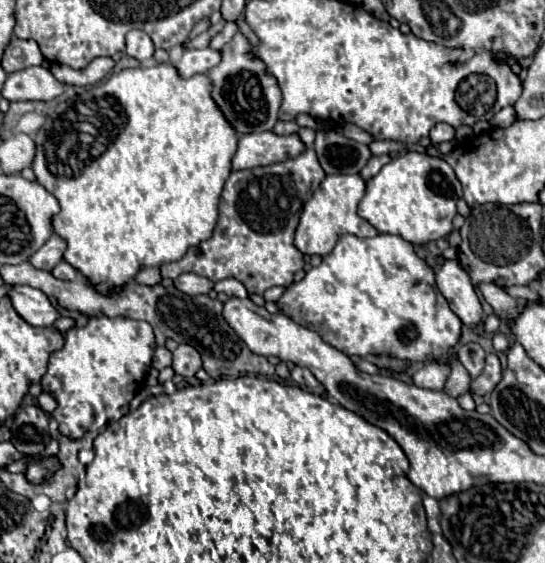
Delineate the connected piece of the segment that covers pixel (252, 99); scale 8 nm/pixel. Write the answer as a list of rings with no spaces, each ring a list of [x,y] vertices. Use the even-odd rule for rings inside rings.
[[[237,32],[223,46],[223,60],[209,70],[209,78],[213,82],[213,100],[237,132],[249,134],[273,130],[277,122],[277,110],[281,106],[281,90],[275,82],[275,76],[267,74],[263,62],[255,58],[253,46],[241,32]]]

